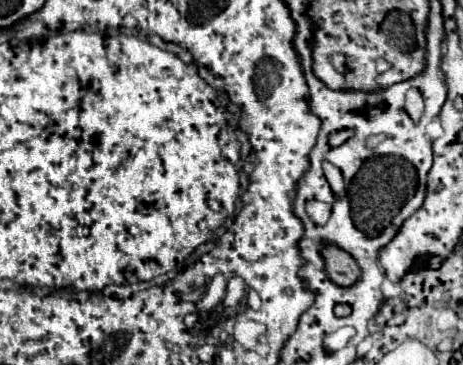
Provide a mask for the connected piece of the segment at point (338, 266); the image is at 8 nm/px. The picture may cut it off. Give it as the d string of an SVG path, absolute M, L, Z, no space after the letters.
M329 243L323 247L321 257L325 259L325 271L333 283L349 287L359 279L361 269L357 267L355 259L347 251L343 251L341 247Z

